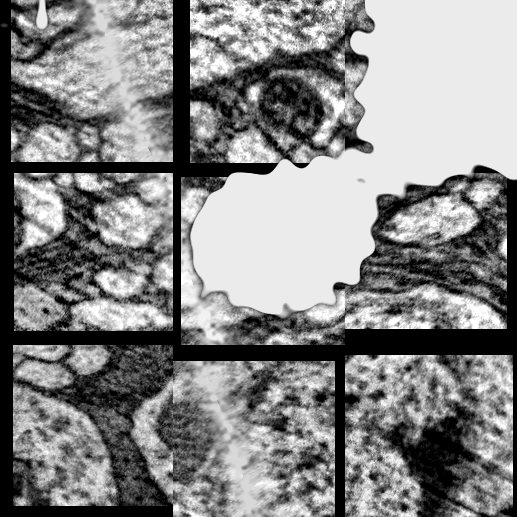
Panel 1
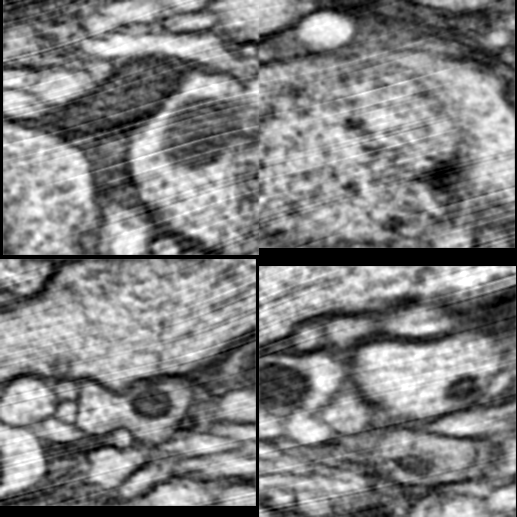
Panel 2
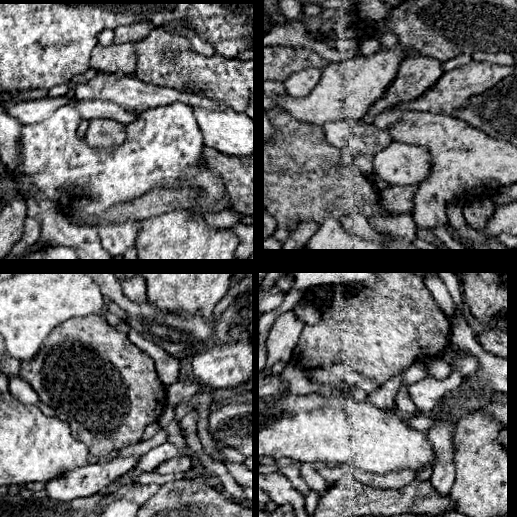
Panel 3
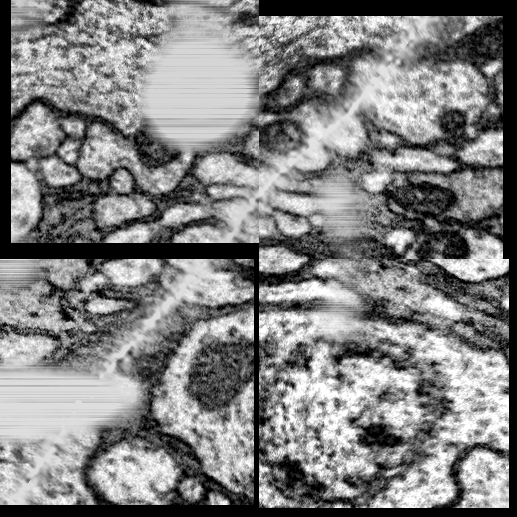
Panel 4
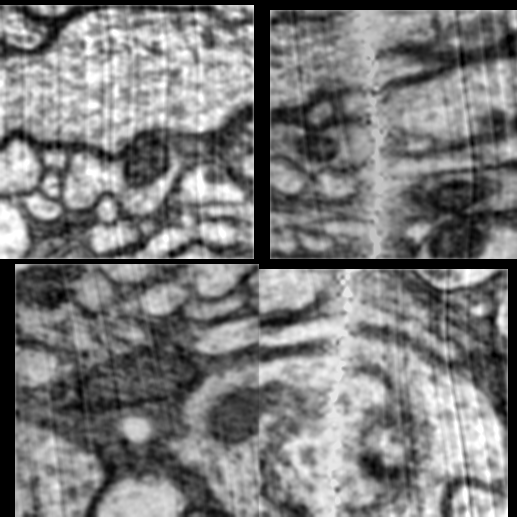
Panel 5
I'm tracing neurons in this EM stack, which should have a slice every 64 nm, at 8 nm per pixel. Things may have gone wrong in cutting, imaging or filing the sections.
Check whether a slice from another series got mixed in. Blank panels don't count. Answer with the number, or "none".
3

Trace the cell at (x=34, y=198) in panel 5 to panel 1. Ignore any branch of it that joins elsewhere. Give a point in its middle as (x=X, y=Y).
(x=87, y=182)

